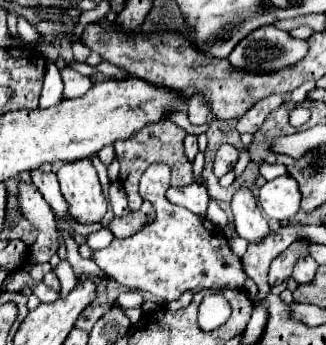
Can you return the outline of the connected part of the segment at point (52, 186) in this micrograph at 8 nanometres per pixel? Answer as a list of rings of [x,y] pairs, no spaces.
[[[34,168],[30,172],[30,180],[32,184],[42,192],[44,200],[52,206],[52,210],[58,214],[58,216],[64,216],[66,214],[66,206],[64,206],[64,196],[60,194],[60,186],[58,186],[58,178],[54,172],[42,172],[40,168]]]

